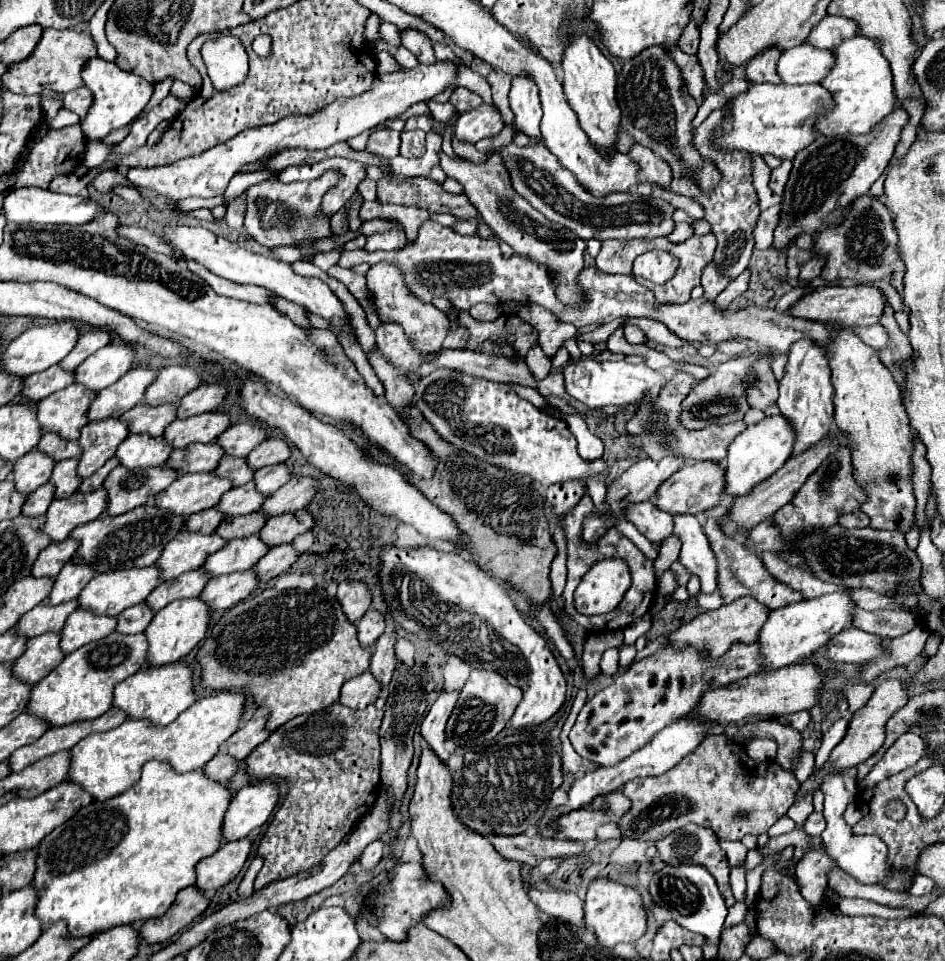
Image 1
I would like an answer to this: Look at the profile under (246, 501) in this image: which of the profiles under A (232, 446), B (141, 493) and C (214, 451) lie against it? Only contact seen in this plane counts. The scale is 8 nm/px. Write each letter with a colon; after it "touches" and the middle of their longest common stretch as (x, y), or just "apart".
A: apart
B: apart
C: apart

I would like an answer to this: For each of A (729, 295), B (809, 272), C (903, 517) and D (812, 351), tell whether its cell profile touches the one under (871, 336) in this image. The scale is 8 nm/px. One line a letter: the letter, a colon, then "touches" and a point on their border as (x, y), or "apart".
A: apart
B: apart
C: touches (861, 339)
D: apart

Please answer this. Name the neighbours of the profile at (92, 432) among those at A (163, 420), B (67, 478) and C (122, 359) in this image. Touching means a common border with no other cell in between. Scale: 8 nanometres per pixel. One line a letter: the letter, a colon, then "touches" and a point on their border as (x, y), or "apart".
A: touches (127, 422)
B: touches (77, 471)
C: apart

